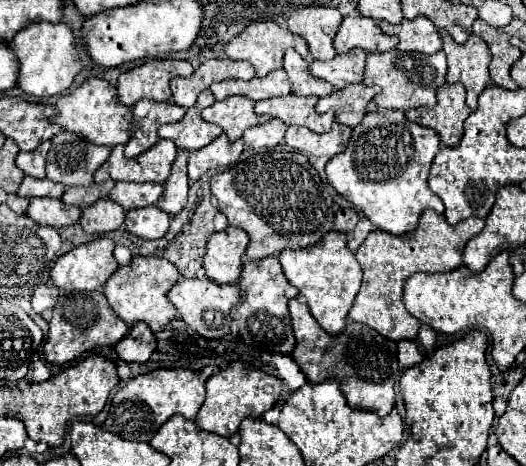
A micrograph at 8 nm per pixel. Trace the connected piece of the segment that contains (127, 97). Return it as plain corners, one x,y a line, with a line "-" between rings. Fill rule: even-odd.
149,60
119,76
117,98
123,106
135,106
139,100
169,100
169,82
175,76
191,76
193,66
187,60

